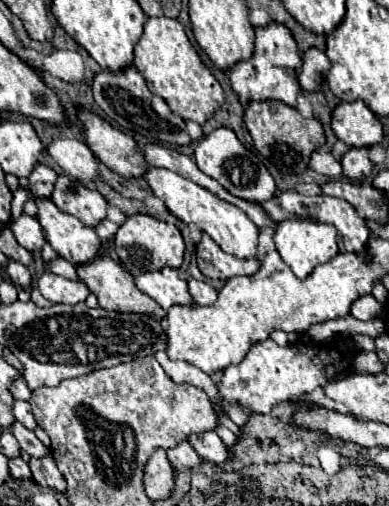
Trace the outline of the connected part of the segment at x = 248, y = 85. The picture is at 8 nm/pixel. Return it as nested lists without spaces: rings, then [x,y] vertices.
[[[278,22],[256,28],[256,48],[252,58],[238,62],[230,70],[230,86],[242,104],[252,100],[280,100],[288,106],[296,106],[296,98],[302,92],[298,84],[298,70],[302,66],[302,56],[296,46],[292,32]]]

